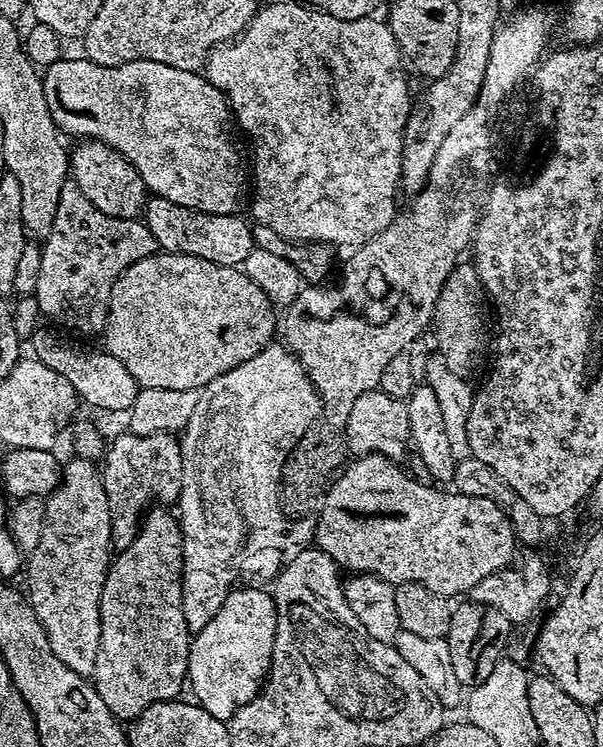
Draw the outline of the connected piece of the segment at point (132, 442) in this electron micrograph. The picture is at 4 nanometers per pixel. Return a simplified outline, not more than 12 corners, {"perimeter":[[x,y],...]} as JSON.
{"perimeter":[[173,433],[111,439],[100,469],[112,549],[179,499]]}

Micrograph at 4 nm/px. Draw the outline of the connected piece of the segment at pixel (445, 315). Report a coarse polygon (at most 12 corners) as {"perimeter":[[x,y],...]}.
{"perimeter":[[458,262],[436,299],[435,351],[470,378],[490,352],[486,297]]}

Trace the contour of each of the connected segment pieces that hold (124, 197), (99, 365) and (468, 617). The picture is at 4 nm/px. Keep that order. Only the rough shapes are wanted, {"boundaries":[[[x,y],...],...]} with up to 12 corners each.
{"boundaries":[[[97,140],[70,152],[71,183],[110,218],[143,217],[150,193]],[[37,329],[33,357],[95,411],[132,408],[139,384],[106,350]],[[494,606],[453,607],[446,639],[461,689],[484,682],[514,625]]]}

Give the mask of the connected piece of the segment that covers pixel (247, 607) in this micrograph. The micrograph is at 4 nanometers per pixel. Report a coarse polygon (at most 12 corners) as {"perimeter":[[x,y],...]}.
{"perimeter":[[237,586],[191,637],[195,703],[229,721],[272,666],[276,607]]}

